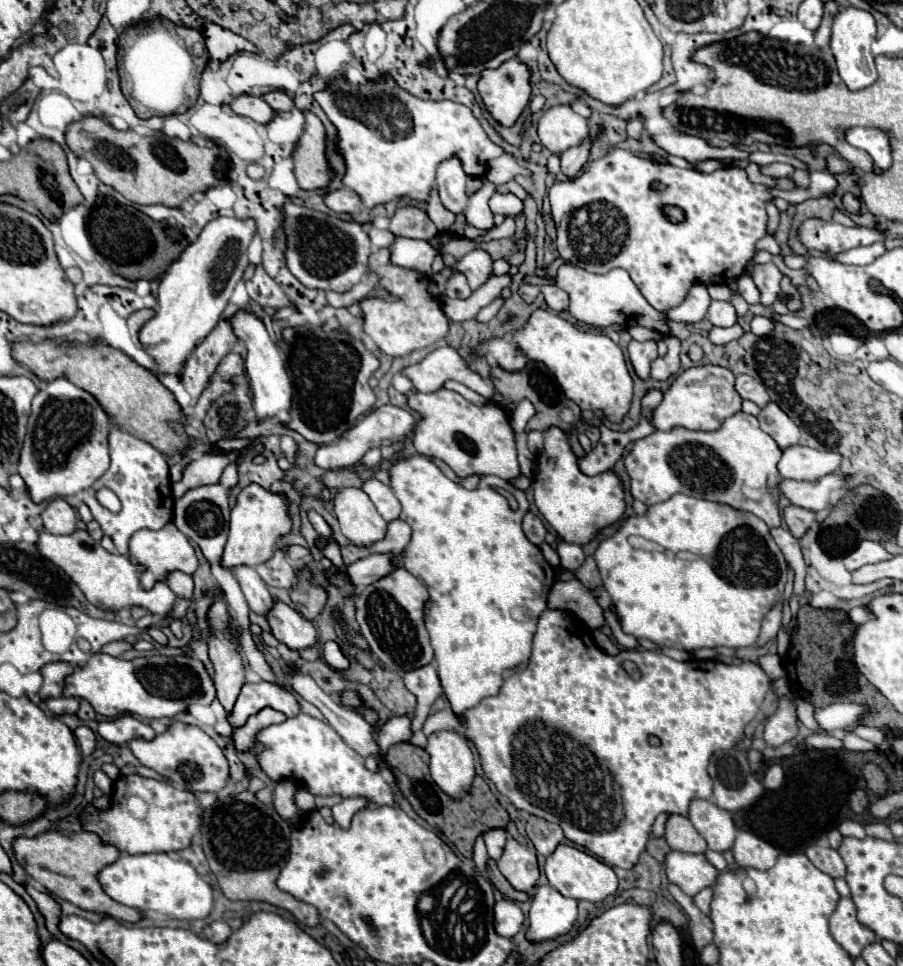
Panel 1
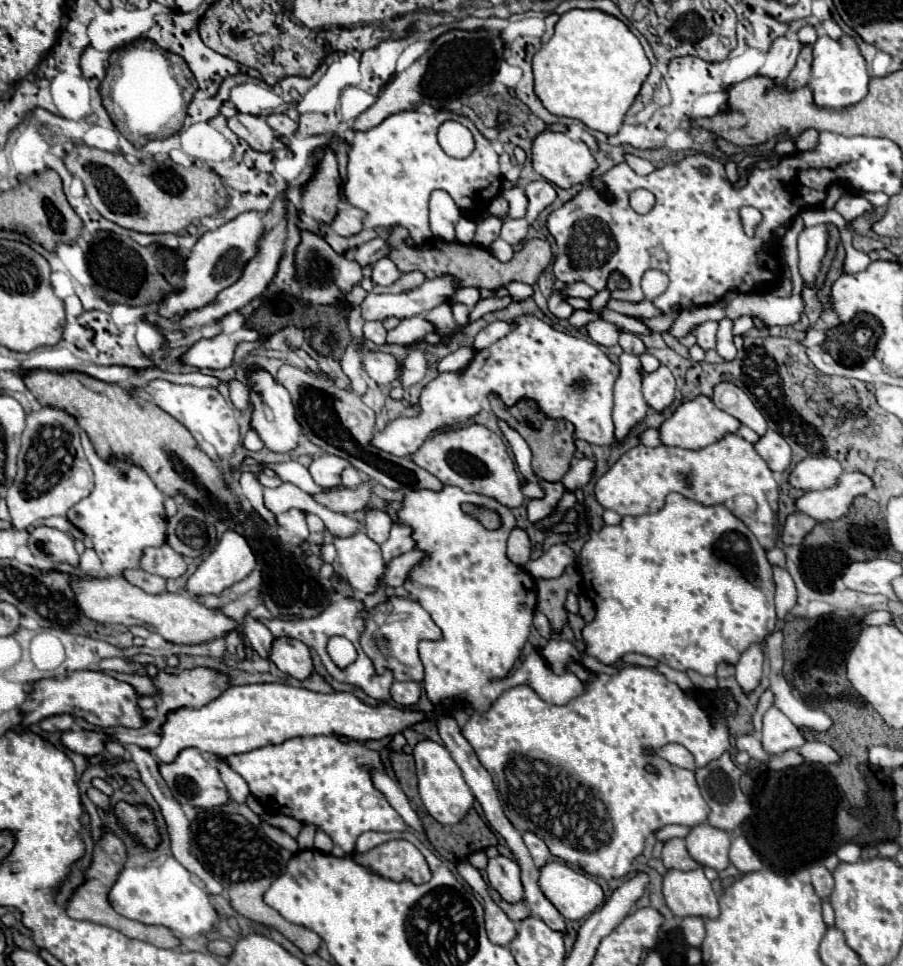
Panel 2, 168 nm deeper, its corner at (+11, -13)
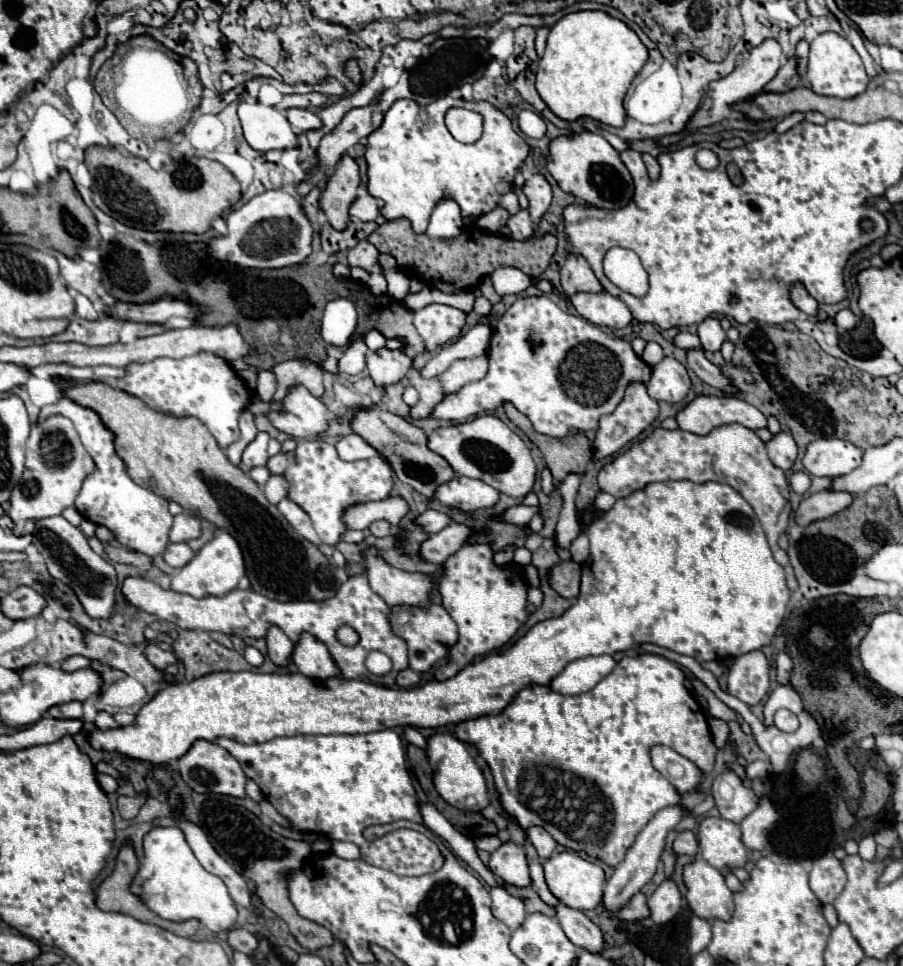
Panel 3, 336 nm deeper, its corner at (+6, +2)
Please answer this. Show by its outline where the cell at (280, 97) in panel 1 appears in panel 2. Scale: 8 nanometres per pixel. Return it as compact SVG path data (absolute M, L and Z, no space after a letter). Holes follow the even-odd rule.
M271 114L271 116L267 116L267 124L279 136L291 136L297 132L297 122L293 122L287 114Z

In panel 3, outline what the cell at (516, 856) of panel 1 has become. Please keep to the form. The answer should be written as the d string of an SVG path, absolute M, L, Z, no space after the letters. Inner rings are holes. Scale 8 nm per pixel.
M502 843L500 849L496 849L492 853L488 867L504 883L510 883L516 887L528 887L530 885L530 873L528 873L526 853L524 853L522 845Z

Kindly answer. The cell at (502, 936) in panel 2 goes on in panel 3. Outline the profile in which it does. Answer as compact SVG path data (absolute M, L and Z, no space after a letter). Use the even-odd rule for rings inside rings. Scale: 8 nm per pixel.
M492 887L492 913L496 919L506 923L512 931L518 929L526 917L526 909L522 899L512 897L504 887Z

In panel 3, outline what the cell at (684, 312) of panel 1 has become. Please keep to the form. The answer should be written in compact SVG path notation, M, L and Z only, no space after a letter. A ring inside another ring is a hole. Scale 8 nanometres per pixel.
M802 283L790 285L790 301L794 303L794 307L798 307L806 315L816 315L816 311L818 311L818 303L814 301L814 297L810 297L806 293Z

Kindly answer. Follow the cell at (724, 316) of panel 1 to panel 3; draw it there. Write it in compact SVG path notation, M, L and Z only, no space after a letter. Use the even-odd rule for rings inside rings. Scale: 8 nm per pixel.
M708 317L708 319L704 319L698 325L698 337L700 337L702 349L706 349L706 351L718 351L722 347L724 339L726 339L726 333L720 327L720 321L718 319Z

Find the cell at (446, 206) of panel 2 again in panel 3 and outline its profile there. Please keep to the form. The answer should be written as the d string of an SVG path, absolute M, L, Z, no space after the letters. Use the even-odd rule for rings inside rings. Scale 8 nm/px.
M442 197L442 201L438 201L438 205L434 207L426 235L434 239L452 239L460 235L462 227L464 221L460 205L452 197Z

